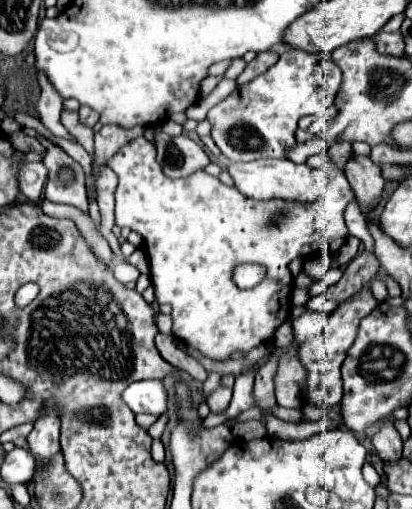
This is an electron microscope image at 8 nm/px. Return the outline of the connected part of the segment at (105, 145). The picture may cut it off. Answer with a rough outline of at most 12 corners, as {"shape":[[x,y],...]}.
{"shape":[[107,124],[95,134],[97,160],[113,156],[125,142],[143,134],[143,126]]}

